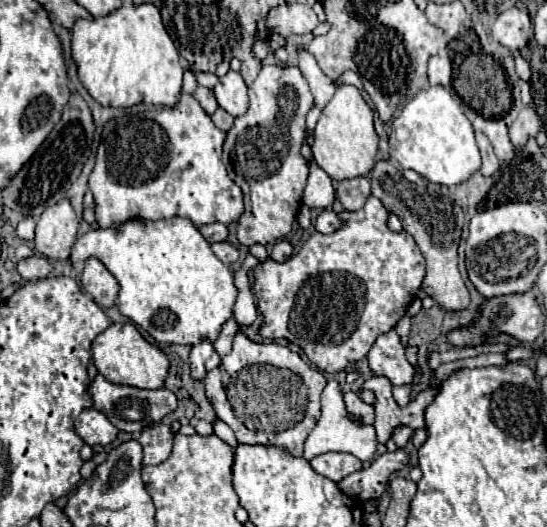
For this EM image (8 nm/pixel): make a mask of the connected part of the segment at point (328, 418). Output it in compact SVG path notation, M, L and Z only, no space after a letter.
M333 378L327 380L327 386L325 386L325 390L321 394L321 412L323 414L321 414L317 426L313 428L313 432L305 440L305 454L303 454L303 458L311 461L315 456L321 456L321 454L327 454L327 452L347 452L347 454L357 456L363 462L373 458L373 454L377 450L375 428L373 426L359 426L357 422L353 422L347 416L341 384L337 380L333 380Z

